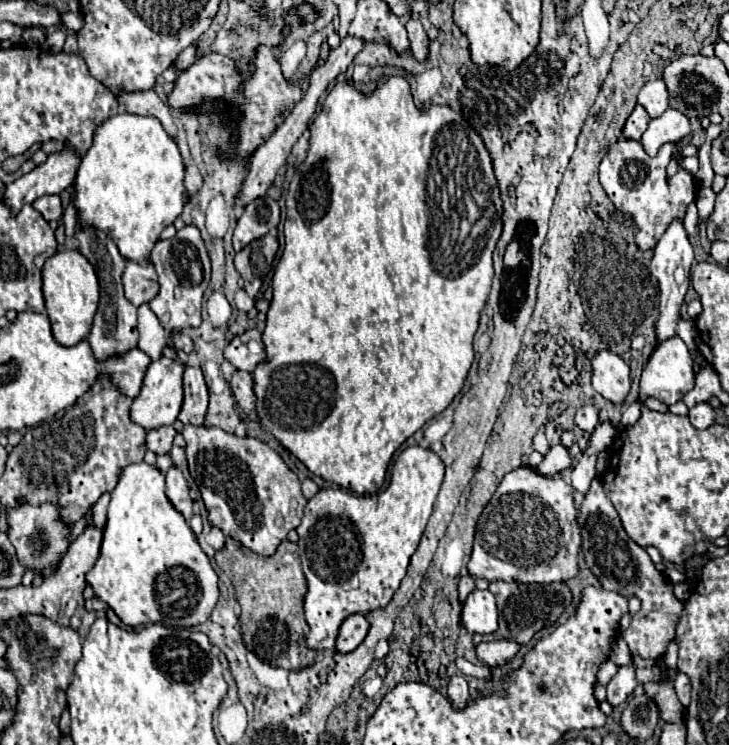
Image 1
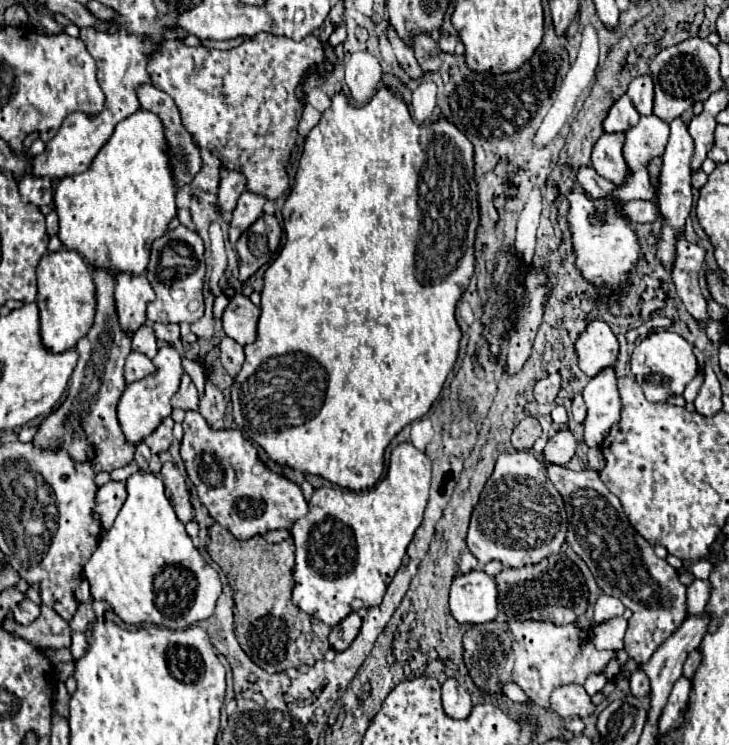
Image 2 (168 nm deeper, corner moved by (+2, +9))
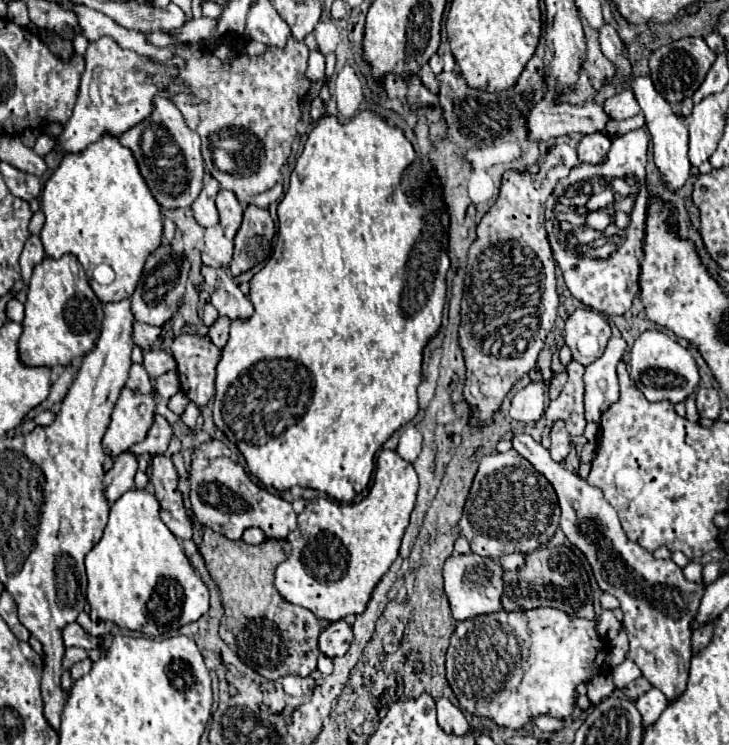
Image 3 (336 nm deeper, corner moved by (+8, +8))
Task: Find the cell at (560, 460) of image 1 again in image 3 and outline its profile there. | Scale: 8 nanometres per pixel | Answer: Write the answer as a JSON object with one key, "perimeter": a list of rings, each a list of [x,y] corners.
{"perimeter":[[[556,421],[556,423],[552,425],[550,439],[552,439],[552,447],[550,447],[552,459],[554,459],[554,461],[562,461],[562,459],[570,453],[570,449],[572,449],[572,445],[570,445],[570,435],[568,435],[568,431],[566,431],[566,427],[564,427],[564,421]]]}

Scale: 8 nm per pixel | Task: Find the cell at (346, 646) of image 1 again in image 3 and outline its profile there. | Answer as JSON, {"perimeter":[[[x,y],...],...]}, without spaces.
{"perimeter":[[[336,621],[330,623],[318,639],[320,651],[328,657],[342,657],[352,643],[352,629],[346,621]]]}

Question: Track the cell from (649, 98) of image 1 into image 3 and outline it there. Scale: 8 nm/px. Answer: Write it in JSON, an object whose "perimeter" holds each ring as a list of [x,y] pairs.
{"perimeter":[[[620,89],[616,95],[608,97],[602,107],[604,107],[606,115],[610,115],[610,119],[614,119],[614,121],[622,121],[622,119],[634,117],[640,113],[640,107],[634,99],[632,89]]]}

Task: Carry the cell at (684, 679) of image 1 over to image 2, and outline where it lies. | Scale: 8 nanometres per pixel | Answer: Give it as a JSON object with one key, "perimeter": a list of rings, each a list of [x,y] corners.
{"perimeter":[[[692,650],[692,654],[688,654],[688,658],[686,658],[686,662],[684,662],[682,676],[688,678],[688,680],[692,680],[692,678],[694,678],[694,672],[696,672],[696,668],[698,668],[698,664],[700,664],[700,652],[698,652],[698,650]]]}

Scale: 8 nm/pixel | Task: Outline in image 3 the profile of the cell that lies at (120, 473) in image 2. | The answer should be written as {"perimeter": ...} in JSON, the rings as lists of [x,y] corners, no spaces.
{"perimeter":[[[156,415],[154,423],[152,423],[148,435],[146,435],[146,439],[140,441],[140,443],[136,443],[130,451],[136,453],[136,455],[140,455],[144,451],[150,453],[150,455],[166,453],[170,439],[172,439],[172,427],[170,427],[170,423],[162,415]]]}

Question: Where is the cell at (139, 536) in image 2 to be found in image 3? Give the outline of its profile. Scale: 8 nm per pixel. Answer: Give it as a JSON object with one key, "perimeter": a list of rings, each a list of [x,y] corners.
{"perimeter":[[[132,489],[112,503],[104,535],[98,545],[94,545],[92,551],[86,555],[86,573],[88,603],[92,607],[92,615],[96,615],[100,621],[112,621],[122,629],[142,631],[150,637],[160,637],[180,629],[186,623],[198,621],[208,611],[206,585],[190,565],[178,539],[160,519],[158,499],[144,489]]]}

